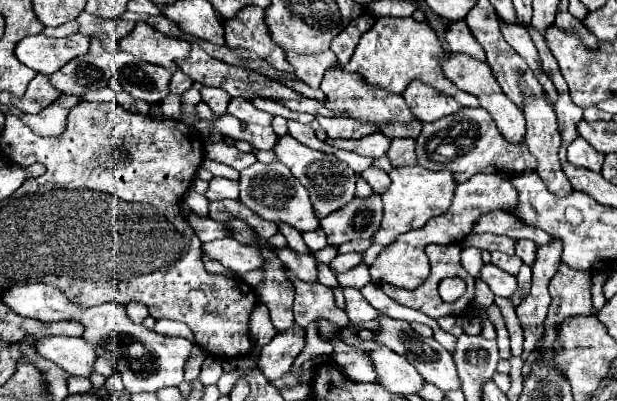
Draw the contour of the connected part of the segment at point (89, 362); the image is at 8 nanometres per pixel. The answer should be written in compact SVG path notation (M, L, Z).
M40 337L36 339L36 349L66 373L82 377L88 377L92 373L94 361L98 359L94 345L82 337Z

